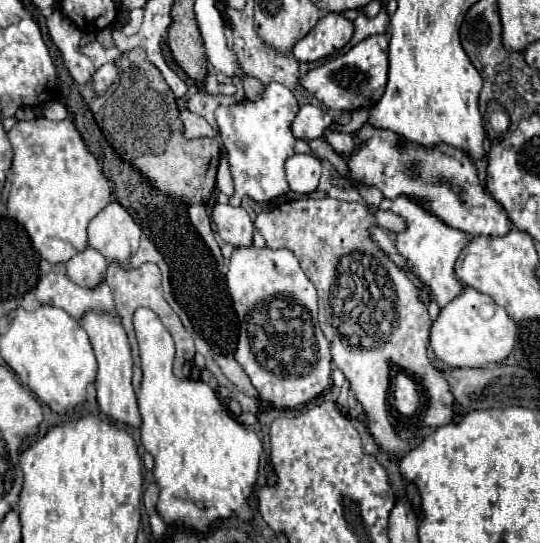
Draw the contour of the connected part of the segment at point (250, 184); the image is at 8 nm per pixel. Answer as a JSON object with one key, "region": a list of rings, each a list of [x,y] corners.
{"region":[[[281,83],[267,85],[261,99],[255,103],[243,99],[229,107],[221,107],[221,111],[215,111],[219,135],[227,149],[229,171],[233,175],[234,193],[229,199],[231,205],[240,206],[244,195],[261,203],[271,201],[289,191],[283,165],[293,155],[295,137],[291,131],[291,123],[297,111],[299,111],[297,99]]]}

